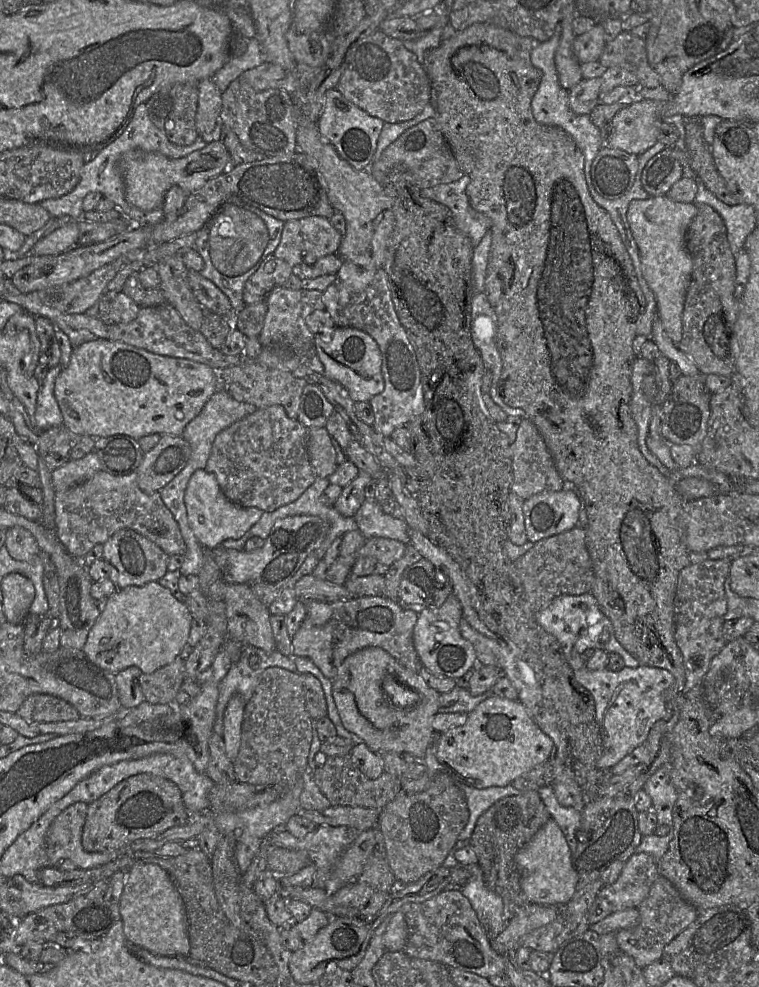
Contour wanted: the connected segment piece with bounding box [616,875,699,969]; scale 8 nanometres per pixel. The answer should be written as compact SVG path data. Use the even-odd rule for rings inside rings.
M662 875L654 881L648 896L637 909L640 915L638 925L617 931L616 941L620 951L631 956L641 969L662 958L665 946L686 929L697 918L699 912Z

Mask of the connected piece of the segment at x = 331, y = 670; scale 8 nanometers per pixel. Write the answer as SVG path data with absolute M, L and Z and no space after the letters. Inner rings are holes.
M385 596L357 597L332 602L331 606L331 618L324 625L314 626L305 619L291 639L293 656L309 658L331 680L337 677L340 666L349 655L368 647L380 647L409 670L422 671L413 642L418 608L407 607Z

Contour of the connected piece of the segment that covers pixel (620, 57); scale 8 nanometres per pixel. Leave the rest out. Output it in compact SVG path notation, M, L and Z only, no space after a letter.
M622 31L614 40L607 42L599 62L605 68L621 67L631 72L636 76L639 87L656 88L660 86L660 77L648 62L645 39L631 34L630 31Z

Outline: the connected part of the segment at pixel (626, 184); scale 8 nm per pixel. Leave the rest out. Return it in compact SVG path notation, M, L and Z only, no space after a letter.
M604 144L592 162L592 183L603 198L616 200L630 190L637 170L637 155Z

